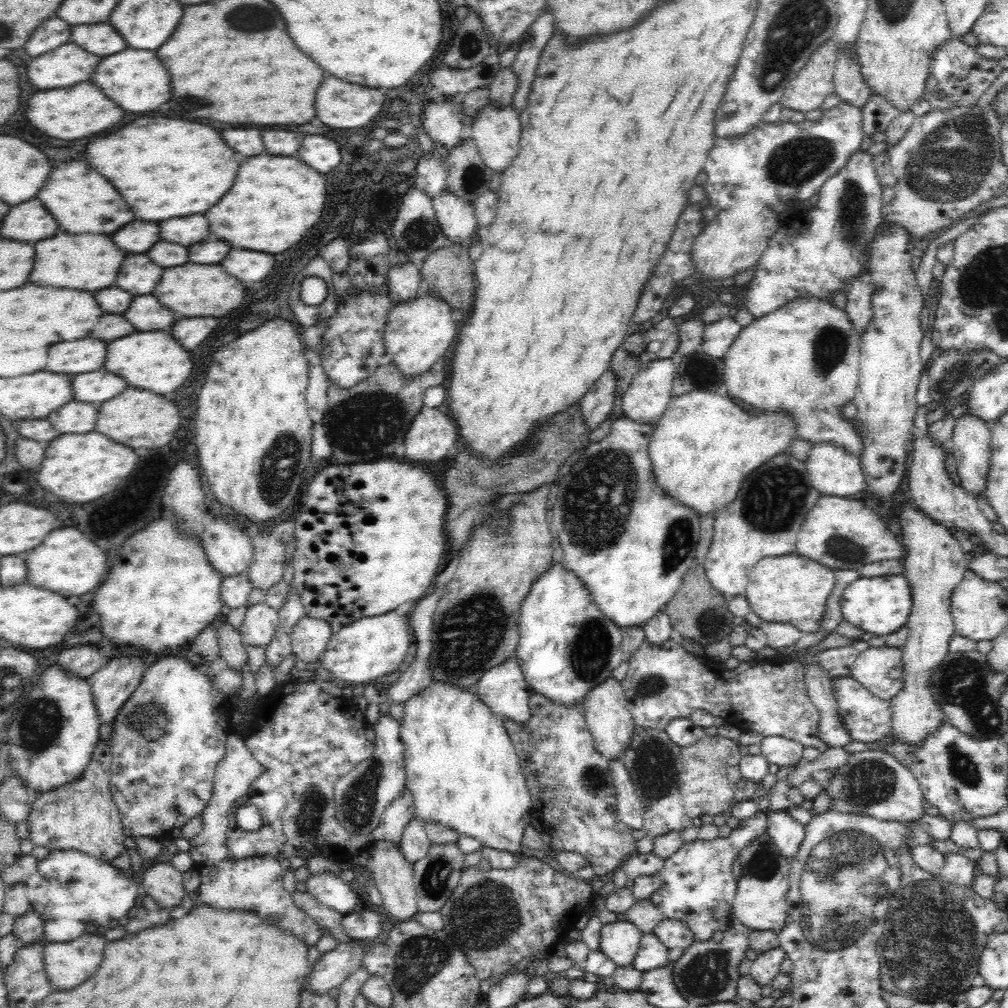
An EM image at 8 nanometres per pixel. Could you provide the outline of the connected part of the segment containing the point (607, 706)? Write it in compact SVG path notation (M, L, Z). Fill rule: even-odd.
M610 675L606 680L599 682L596 686L590 687L581 698L582 713L585 716L588 728L590 729L594 746L605 758L622 758L624 747L630 740L630 735L635 724L632 713L627 706L628 701L621 681Z

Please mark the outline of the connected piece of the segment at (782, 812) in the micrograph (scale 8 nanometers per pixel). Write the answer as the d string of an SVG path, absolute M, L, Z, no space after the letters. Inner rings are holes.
M788 809L768 810L767 833L778 845L780 853L790 858L805 837L805 826L794 820Z

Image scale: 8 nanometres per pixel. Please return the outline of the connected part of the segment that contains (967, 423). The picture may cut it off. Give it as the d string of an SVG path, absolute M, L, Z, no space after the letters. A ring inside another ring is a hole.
M963 413L955 418L948 449L958 463L960 486L975 498L986 490L991 440L989 424L978 415Z

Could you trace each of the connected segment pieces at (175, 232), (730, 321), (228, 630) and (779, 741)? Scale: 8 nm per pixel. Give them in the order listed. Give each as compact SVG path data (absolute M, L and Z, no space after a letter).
M192 214L192 216L186 216L186 218L162 220L158 224L158 228L160 228L160 240L182 244L182 246L200 242L208 236L208 224L198 214Z
M730 315L721 318L718 322L708 323L700 348L712 357L723 357L741 330L742 326Z
M226 621L220 628L218 628L218 644L219 644L219 656L222 656L226 660L227 666L232 669L242 670L248 655L246 650L247 645L242 642L242 635L238 628L234 628L230 622Z
M767 736L761 740L762 757L768 764L797 766L803 760L805 746L784 736Z

